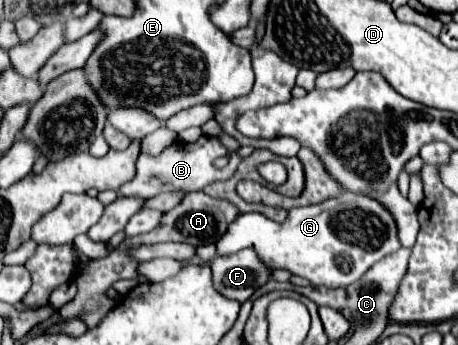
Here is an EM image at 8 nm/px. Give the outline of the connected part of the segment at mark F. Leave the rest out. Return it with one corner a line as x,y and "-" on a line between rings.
243,249
227,257
217,257
211,263
211,271
215,289
239,303
247,301
255,289
265,285
273,275
273,267
263,263
263,259
259,259
259,255
255,255
251,249

